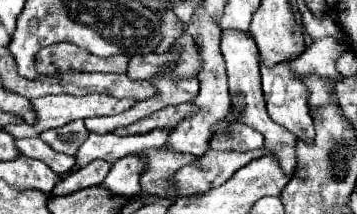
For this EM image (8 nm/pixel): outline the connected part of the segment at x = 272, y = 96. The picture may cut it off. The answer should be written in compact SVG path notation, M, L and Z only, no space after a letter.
M277 64L273 68L261 66L261 78L263 78L263 92L265 92L265 102L267 102L267 112L273 118L273 122L285 126L289 132L297 134L299 140L303 142L313 142L313 118L309 114L309 94L305 94L303 82L291 76L289 64Z

